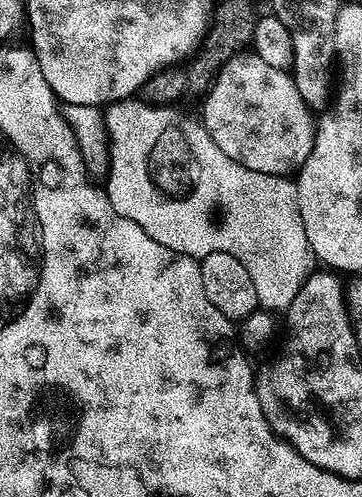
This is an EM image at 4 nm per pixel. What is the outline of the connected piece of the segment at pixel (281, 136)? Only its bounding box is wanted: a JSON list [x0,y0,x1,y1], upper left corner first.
[200,51,316,175]

